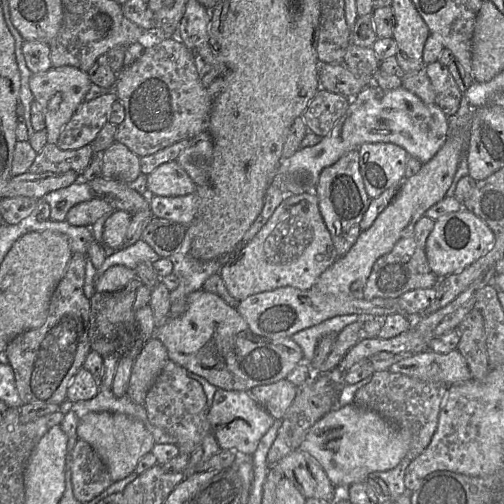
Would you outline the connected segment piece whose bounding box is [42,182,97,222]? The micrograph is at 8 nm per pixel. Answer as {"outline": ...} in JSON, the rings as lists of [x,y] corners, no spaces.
{"outline":[[[75,182],[68,187],[46,194],[44,199],[50,205],[51,221],[66,221],[69,210],[77,204],[92,200],[97,195],[85,182]]]}

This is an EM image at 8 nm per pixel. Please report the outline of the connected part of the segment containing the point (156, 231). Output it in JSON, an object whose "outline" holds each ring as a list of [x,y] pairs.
{"outline":[[[154,217],[142,238],[161,258],[169,258],[180,248],[187,226],[168,219]]]}

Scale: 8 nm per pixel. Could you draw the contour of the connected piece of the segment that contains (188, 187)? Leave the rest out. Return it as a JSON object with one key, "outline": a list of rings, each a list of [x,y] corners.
{"outline":[[[176,160],[160,165],[147,175],[147,196],[185,196],[197,189],[197,185]]]}

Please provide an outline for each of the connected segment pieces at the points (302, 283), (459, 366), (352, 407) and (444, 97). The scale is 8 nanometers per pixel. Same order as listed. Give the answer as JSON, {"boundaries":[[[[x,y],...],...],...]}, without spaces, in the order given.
{"boundaries":[[[[315,192],[286,195],[267,223],[246,245],[223,259],[219,270],[228,292],[242,301],[276,288],[312,289],[320,275],[338,258],[331,234],[323,220]]],[[[458,349],[448,353],[424,350],[394,363],[388,371],[446,386],[472,379],[467,362]]],[[[354,403],[335,406],[322,416],[307,432],[299,450],[310,454],[324,469],[331,483],[341,491],[347,487],[362,482],[369,474],[390,470],[396,467],[406,456],[411,434],[409,430],[400,429],[377,412],[358,406]]],[[[438,61],[424,64],[424,71],[430,79],[435,92],[435,103],[449,117],[460,106],[463,93],[460,91],[447,66]]]]}

